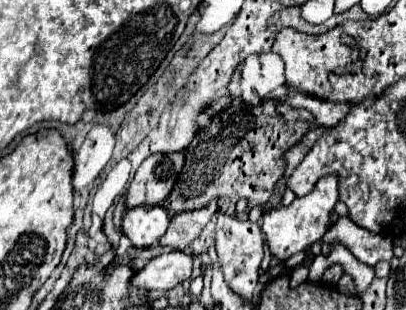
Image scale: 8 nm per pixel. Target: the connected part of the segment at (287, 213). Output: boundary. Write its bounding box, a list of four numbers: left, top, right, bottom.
[261,175,339,263]

